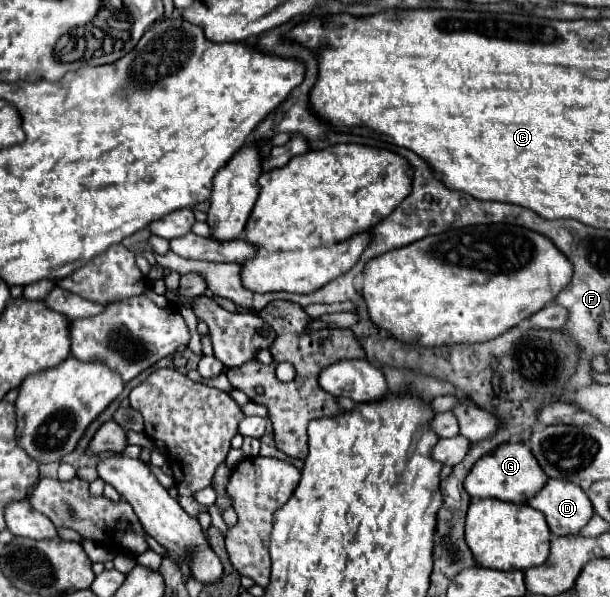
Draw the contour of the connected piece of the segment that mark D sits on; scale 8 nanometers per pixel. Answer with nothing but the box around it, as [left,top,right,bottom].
[529,479,593,535]

